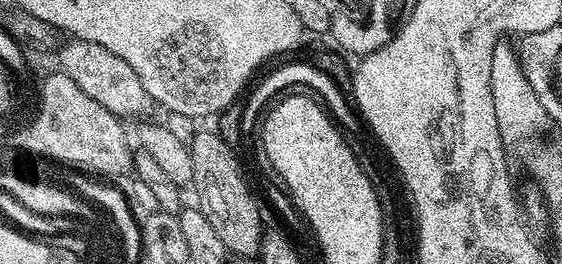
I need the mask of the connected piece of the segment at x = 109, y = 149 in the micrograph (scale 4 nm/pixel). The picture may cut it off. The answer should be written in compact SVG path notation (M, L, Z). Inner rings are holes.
M59 73L55 79L50 79L46 84L46 100L42 112L42 118L38 119L36 127L27 132L26 147L33 148L34 151L45 152L46 161L58 163L71 163L74 167L79 167L82 171L91 171L94 175L118 175L122 177L131 170L132 167L132 146L126 140L126 131L123 120L109 112L104 105L100 105L92 97L88 97L80 85L68 77Z

